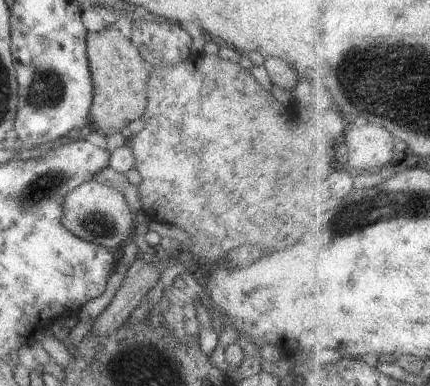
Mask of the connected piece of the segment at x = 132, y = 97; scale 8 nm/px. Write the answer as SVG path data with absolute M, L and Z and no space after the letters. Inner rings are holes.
M117 29L87 32L85 46L94 90L94 98L88 110L89 121L98 131L124 131L132 120L139 118L146 110L146 82L152 66L140 56L134 43Z

